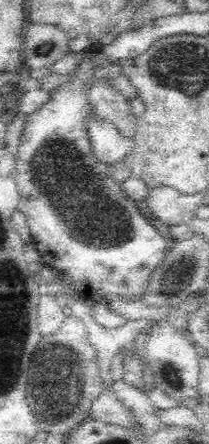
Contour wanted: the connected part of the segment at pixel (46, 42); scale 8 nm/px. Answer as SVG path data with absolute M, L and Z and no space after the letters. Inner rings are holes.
M28 23L23 34L22 63L31 70L49 69L70 53L68 32L56 24Z

